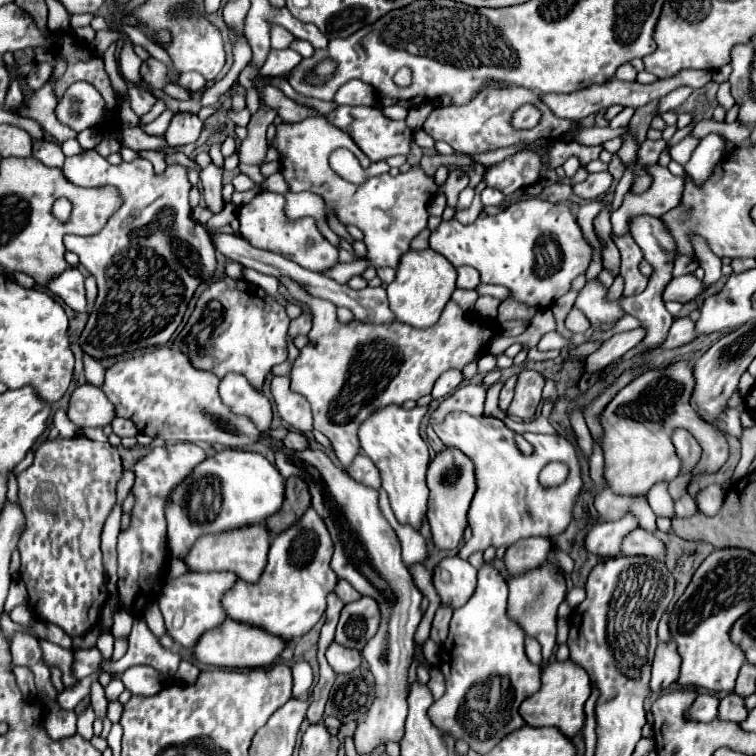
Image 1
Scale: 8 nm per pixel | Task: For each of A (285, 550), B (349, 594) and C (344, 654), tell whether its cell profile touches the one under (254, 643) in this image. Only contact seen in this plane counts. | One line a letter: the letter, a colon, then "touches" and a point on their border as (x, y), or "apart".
A: touches (258, 627)
B: apart
C: apart

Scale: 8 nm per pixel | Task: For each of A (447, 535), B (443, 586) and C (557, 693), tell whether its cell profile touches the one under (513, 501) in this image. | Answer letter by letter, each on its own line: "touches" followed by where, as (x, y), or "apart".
A: touches (475, 474)
B: touches (460, 556)
C: apart

